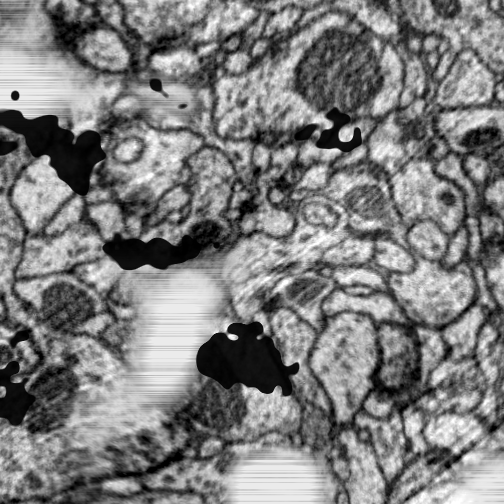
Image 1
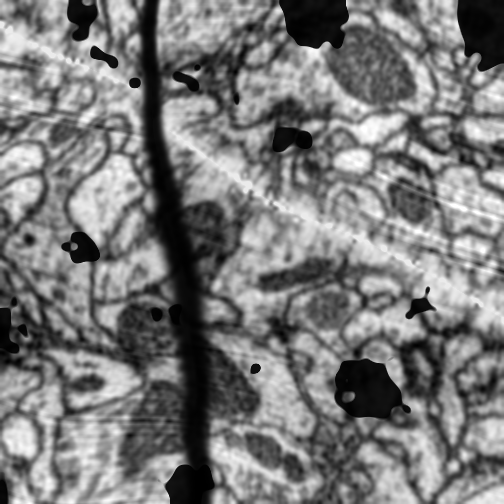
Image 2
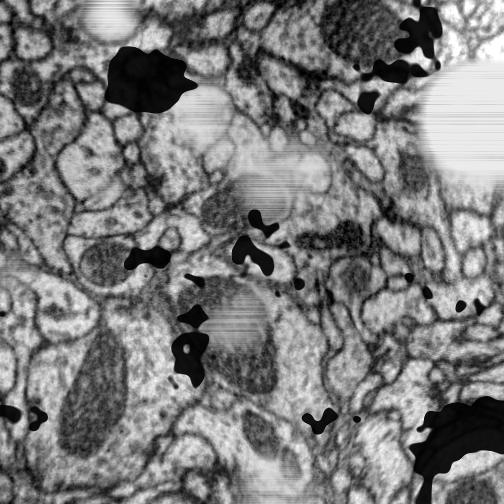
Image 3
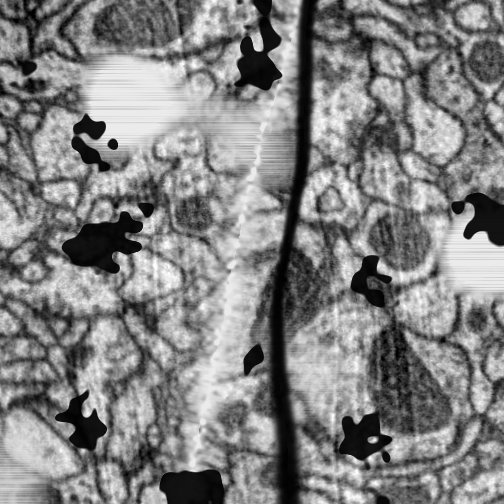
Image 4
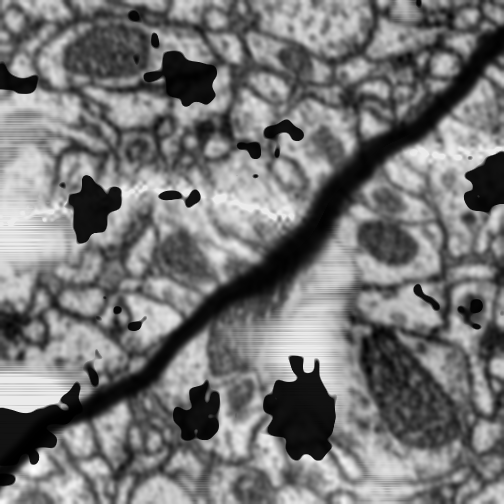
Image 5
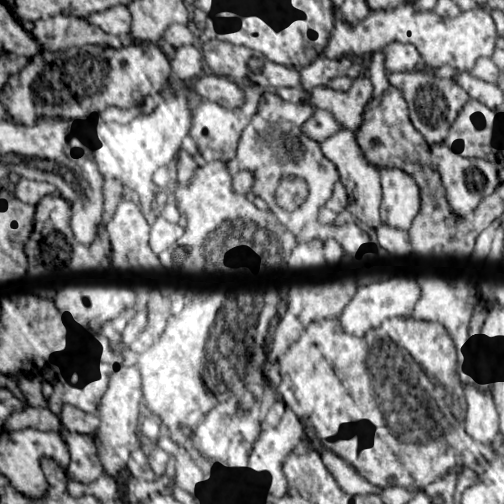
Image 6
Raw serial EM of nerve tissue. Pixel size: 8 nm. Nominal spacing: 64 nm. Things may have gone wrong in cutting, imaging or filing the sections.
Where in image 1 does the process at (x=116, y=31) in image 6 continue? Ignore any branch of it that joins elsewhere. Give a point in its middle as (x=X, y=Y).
(x=283, y=22)

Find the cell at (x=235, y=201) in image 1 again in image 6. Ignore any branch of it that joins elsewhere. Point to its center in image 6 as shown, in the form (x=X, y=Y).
(x=187, y=167)

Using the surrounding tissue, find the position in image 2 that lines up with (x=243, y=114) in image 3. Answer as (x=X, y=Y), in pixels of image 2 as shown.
(x=236, y=150)

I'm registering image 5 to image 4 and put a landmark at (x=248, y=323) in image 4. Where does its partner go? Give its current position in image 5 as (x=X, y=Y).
(x=212, y=335)

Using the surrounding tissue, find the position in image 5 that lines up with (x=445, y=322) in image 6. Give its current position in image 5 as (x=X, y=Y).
(x=455, y=347)

